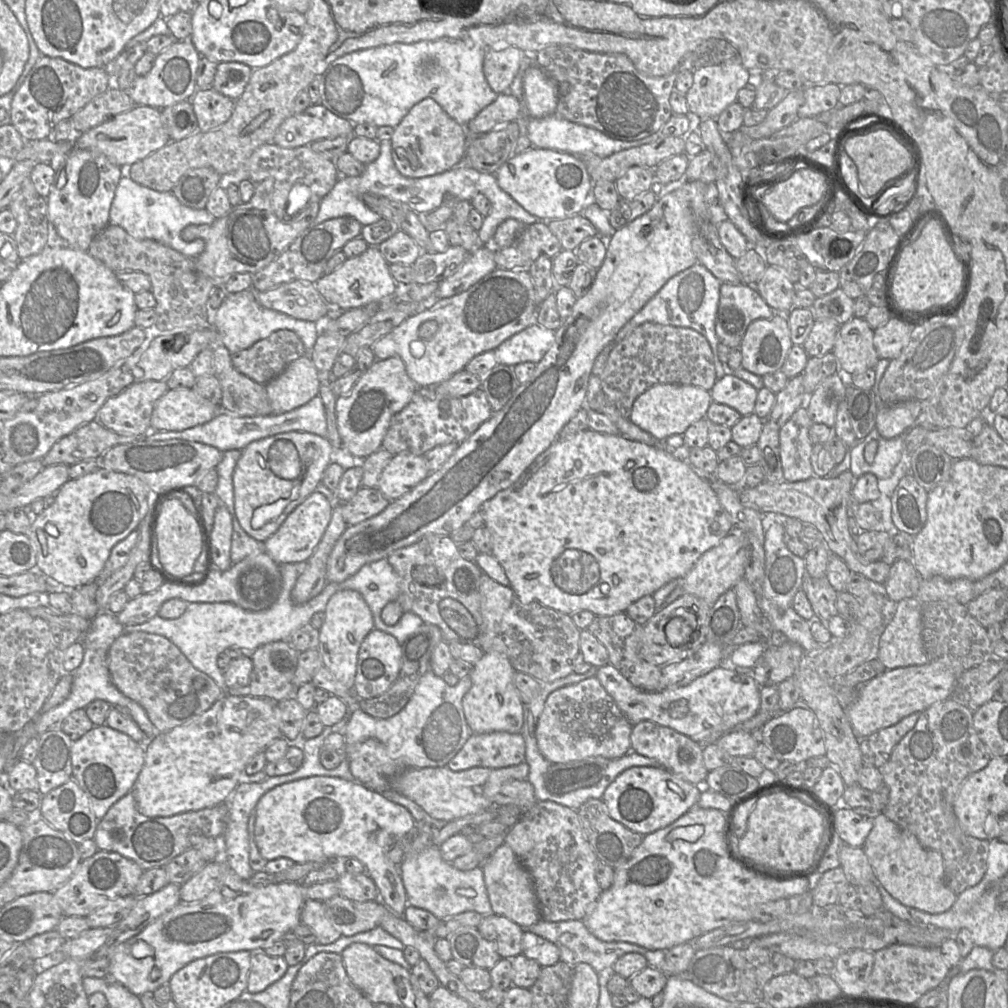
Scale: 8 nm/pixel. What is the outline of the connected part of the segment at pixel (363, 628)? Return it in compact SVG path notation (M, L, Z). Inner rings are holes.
M341 590L329 599L324 615L324 622L319 629L317 647L323 665L342 684L348 688L353 688L360 645L374 629L372 613L360 593L354 590Z

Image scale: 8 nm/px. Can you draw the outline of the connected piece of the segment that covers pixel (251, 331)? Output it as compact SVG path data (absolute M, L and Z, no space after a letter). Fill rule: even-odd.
M252 288L235 294L227 294L220 307L213 312L213 326L218 334L218 342L225 346L231 354L251 347L275 331L287 329L298 335L309 355L321 331L321 323L295 319L261 306L257 302L256 292Z

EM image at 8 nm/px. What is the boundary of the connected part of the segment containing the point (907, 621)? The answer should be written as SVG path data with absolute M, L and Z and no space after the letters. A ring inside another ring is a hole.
M915 597L897 603L893 618L880 636L876 653L886 669L929 662L922 640L922 604Z

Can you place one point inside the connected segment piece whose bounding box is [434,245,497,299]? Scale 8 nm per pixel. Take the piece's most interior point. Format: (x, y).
(481, 261)

